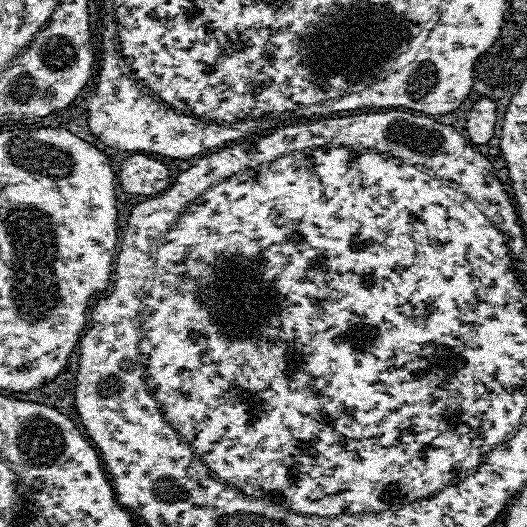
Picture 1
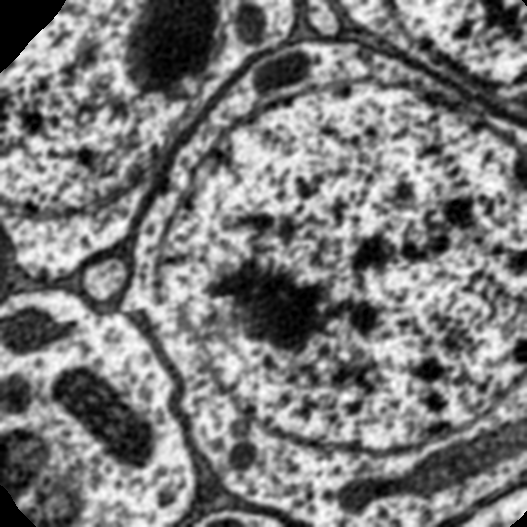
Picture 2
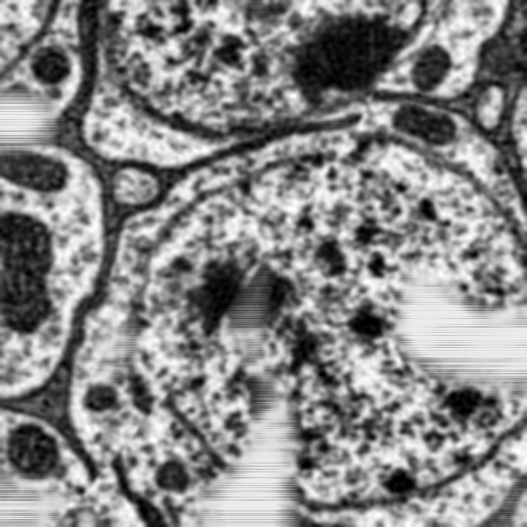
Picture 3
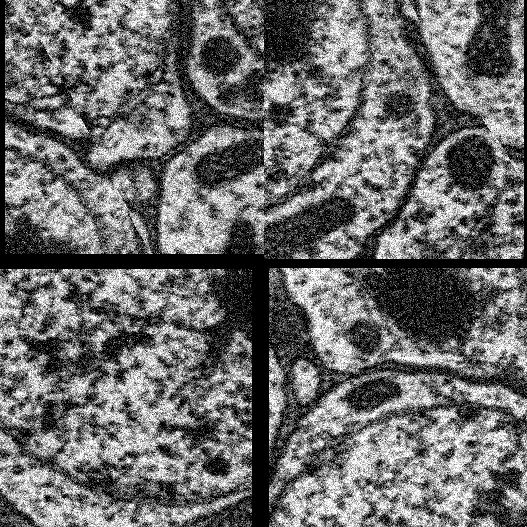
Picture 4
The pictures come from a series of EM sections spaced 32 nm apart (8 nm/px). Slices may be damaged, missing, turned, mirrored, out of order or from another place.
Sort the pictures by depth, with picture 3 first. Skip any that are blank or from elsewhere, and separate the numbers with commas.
3, 1, 2, 4

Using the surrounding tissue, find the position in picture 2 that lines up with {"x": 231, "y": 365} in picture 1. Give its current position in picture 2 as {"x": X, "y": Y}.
{"x": 318, "y": 360}

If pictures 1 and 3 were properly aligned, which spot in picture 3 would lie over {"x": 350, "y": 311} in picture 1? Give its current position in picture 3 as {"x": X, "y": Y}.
{"x": 358, "y": 299}

